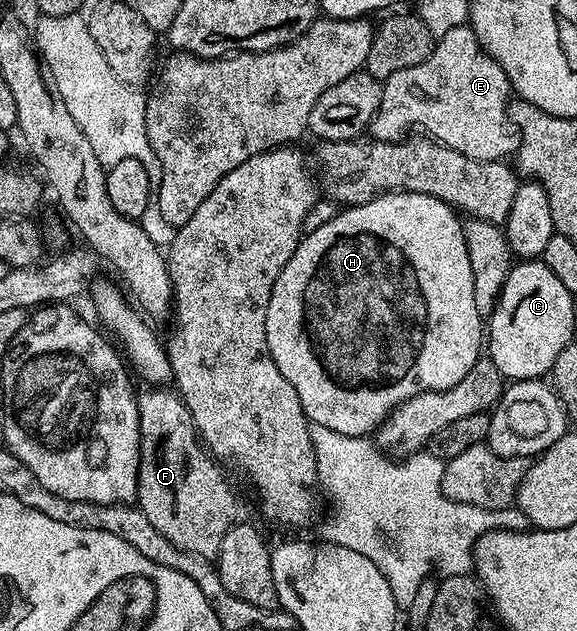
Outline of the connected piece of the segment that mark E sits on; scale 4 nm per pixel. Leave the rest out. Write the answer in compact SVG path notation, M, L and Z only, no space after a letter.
M461 25L439 37L434 50L423 62L412 64L412 68L404 68L401 72L392 72L392 76L385 78L380 108L370 122L368 134L375 142L397 142L411 131L425 132L443 146L464 152L464 156L493 162L506 160L518 149L519 132L508 116L511 97L510 81L504 68L500 68L500 64L496 64L496 60L492 60L489 52L482 48L469 25Z

